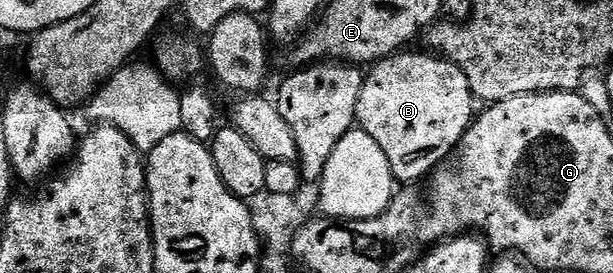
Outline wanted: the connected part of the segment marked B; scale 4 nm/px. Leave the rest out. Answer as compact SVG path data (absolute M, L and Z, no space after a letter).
M410 52L392 54L369 67L370 74L368 70L363 77L360 100L356 104L356 122L364 132L368 132L368 136L372 136L372 140L376 140L380 152L388 158L395 183L418 184L414 182L433 175L457 151L466 129L476 117L476 99L460 68L449 60L430 52L406 53Z

